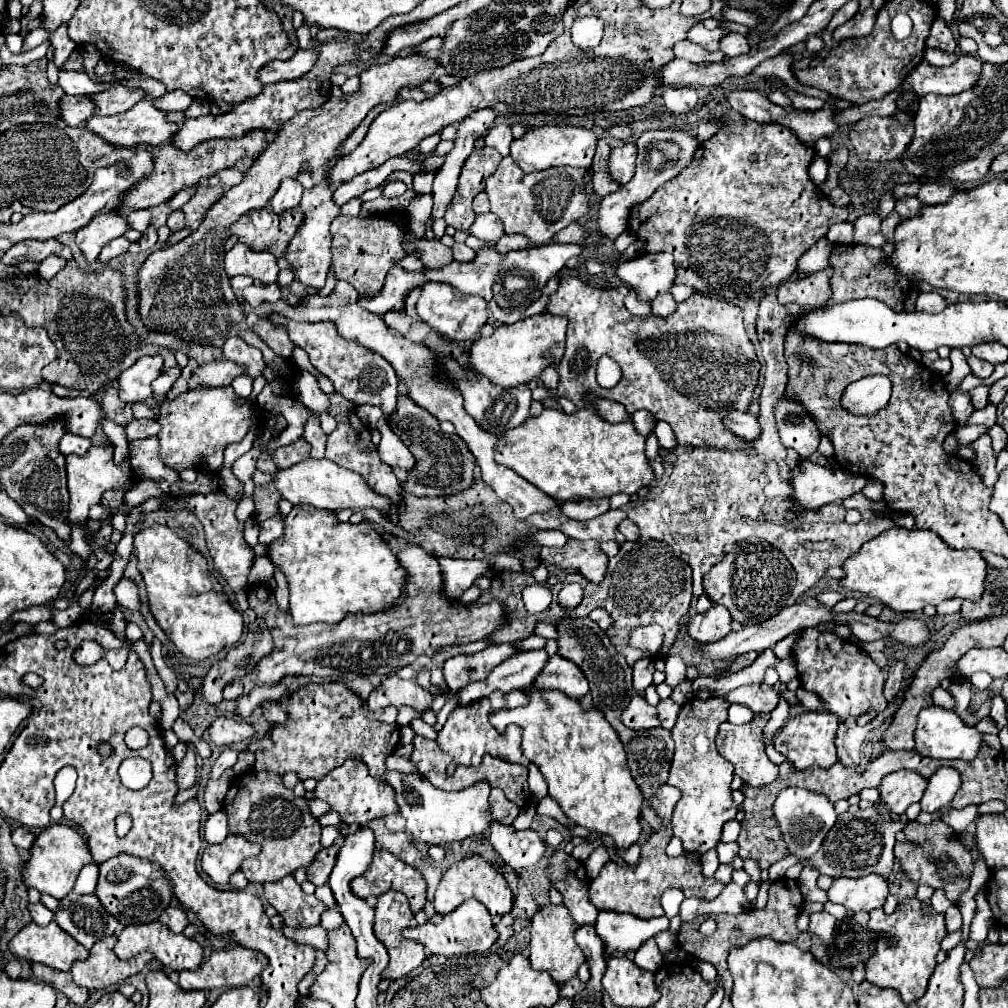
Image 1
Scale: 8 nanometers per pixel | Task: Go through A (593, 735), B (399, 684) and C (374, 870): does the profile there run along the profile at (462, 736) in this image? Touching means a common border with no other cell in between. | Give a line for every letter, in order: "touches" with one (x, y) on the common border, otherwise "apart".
A: touches (505, 729)
B: apart
C: apart

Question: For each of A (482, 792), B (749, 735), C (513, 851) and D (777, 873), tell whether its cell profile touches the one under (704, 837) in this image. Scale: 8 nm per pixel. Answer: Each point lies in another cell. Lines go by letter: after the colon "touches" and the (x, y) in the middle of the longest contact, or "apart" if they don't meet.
A: apart
B: touches (719, 752)
C: apart
D: apart

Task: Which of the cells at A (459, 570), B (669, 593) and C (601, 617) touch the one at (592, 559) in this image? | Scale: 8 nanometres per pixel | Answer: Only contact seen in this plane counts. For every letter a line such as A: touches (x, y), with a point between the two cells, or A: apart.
A: apart
B: touches (591, 580)
C: apart

